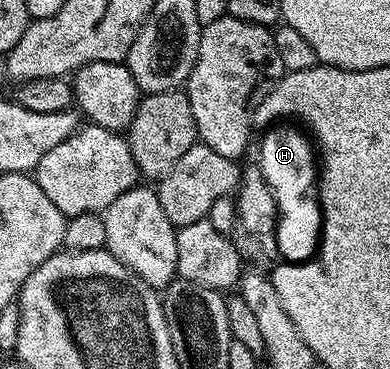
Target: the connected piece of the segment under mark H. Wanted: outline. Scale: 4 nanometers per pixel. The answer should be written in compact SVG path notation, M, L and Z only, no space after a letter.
M277 122L261 136L264 137L260 140L258 167L276 199L276 233L281 261L307 262L317 255L322 239L317 149L309 133L292 122Z

